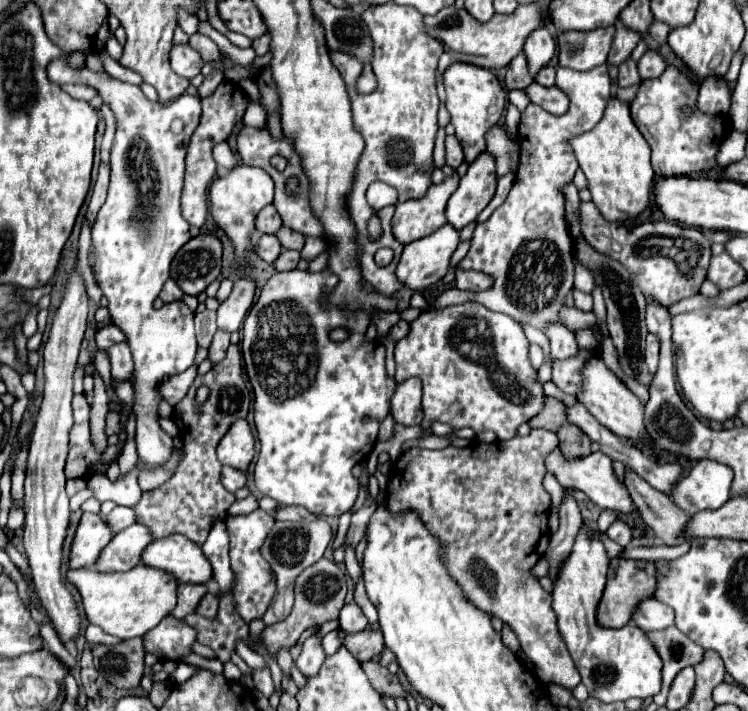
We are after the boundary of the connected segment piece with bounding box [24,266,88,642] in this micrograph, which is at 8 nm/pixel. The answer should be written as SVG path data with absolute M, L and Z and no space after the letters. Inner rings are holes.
M74 266L72 274L68 276L68 282L66 282L66 292L64 292L64 296L62 296L62 304L60 304L60 308L58 308L58 312L56 312L56 316L54 316L52 328L50 328L50 334L48 334L48 342L46 342L46 346L44 346L44 376L46 376L46 386L44 386L44 400L42 400L42 406L40 406L40 412L38 412L38 418L36 418L36 426L34 426L34 432L32 432L32 438L30 438L30 446L28 446L28 468L26 468L26 480L24 480L24 512L26 512L26 520L24 520L24 550L26 550L26 556L28 556L28 560L30 560L32 580L34 580L34 588L36 588L36 594L38 594L38 598L40 598L40 604L44 606L44 610L48 612L48 616L52 618L52 622L54 622L54 626L56 626L56 632L58 632L58 636L60 636L60 640L62 640L62 642L68 642L68 640L76 640L76 636L78 636L78 628L80 628L80 618L78 618L78 610L76 610L74 598L72 598L72 594L66 590L66 586L64 586L64 582L62 582L62 578L60 578L60 564L62 564L62 542L64 542L64 536L66 536L66 530L68 530L68 518L70 518L68 496L66 496L66 490L64 490L64 482L66 482L66 476L64 476L64 462L66 462L66 454L68 454L68 432L70 432L70 428L72 428L72 406L70 406L70 402L72 402L72 396L74 396L74 392L72 392L72 374L74 374L74 370L76 370L76 360L78 360L80 342L82 342L82 338L84 338L84 330L86 330L86 316L88 316L88 292L86 292L86 282L84 282L84 278L80 276L80 272L78 272L78 270L76 270L76 266Z

